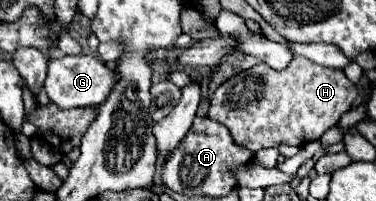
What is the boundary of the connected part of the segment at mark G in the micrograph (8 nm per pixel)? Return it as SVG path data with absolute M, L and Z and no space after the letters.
M82 54L82 56L62 56L48 62L48 74L44 82L44 90L50 98L50 102L58 104L60 108L84 108L84 106L98 106L108 96L110 88L114 86L114 72L104 66L94 56Z

